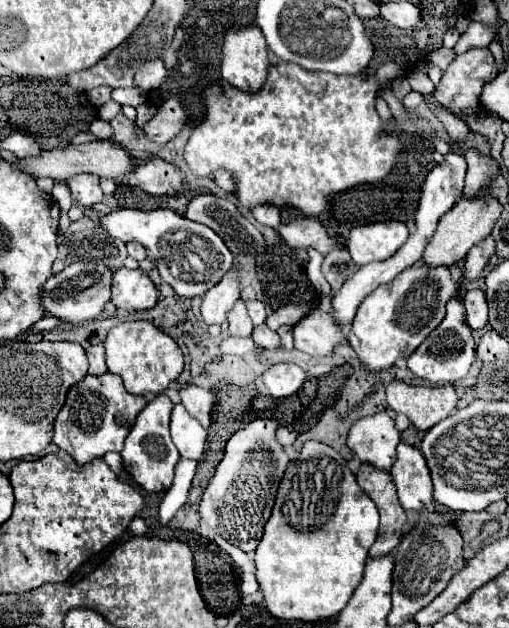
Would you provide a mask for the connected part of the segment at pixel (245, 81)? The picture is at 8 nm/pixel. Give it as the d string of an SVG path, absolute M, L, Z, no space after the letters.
M256 25L240 31L228 31L222 45L222 81L256 93L268 79L268 47Z

